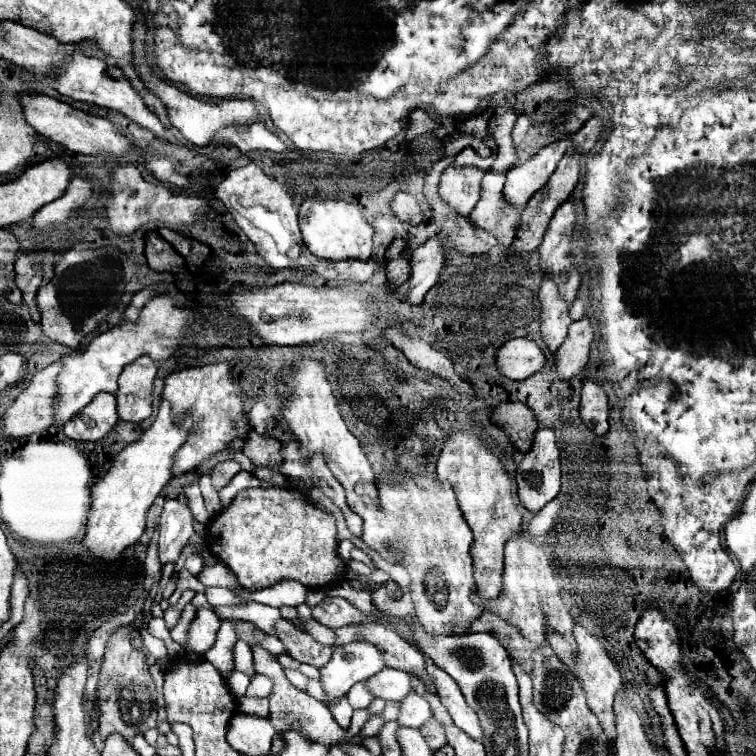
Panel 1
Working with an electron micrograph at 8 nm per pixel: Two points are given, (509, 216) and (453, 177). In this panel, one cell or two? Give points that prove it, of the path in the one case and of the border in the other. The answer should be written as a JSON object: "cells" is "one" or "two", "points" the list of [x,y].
{"cells":"two","points":[[468,218],[471,215],[473,208],[475,208],[477,202],[479,201],[481,180],[485,175],[485,171]]}

